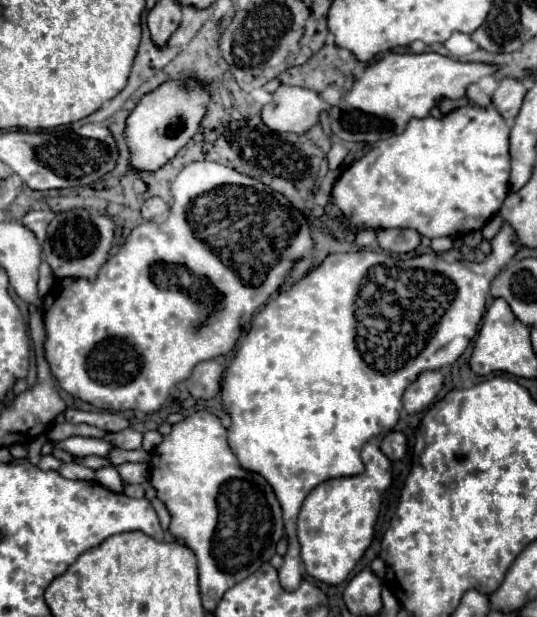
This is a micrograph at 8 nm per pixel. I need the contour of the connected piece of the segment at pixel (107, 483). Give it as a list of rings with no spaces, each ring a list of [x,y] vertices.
[[[108,465],[108,467],[98,469],[98,471],[96,471],[96,481],[98,481],[100,485],[104,485],[106,489],[114,491],[114,493],[120,493],[122,487],[124,487],[122,477],[120,477],[120,473],[118,473],[118,469],[116,469],[114,465]]]

